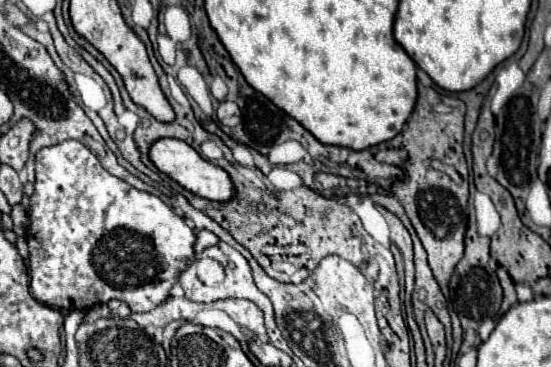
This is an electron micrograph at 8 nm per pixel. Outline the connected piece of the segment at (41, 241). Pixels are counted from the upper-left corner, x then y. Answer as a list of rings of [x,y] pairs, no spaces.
[[[66,140],[62,144],[42,148],[36,156],[36,184],[34,184],[34,194],[30,196],[30,230],[26,234],[26,240],[28,240],[28,246],[30,246],[30,292],[38,302],[42,302],[50,308],[56,308],[56,310],[70,312],[73,310],[89,310],[96,304],[106,304],[106,302],[116,298],[120,302],[126,302],[132,312],[148,312],[148,310],[152,310],[152,308],[156,308],[156,306],[160,306],[168,300],[170,288],[176,284],[180,272],[192,262],[196,234],[186,224],[186,220],[182,216],[178,216],[158,196],[136,190],[130,184],[126,184],[124,180],[108,174],[102,168],[102,164],[98,162],[98,158],[82,142]]]

